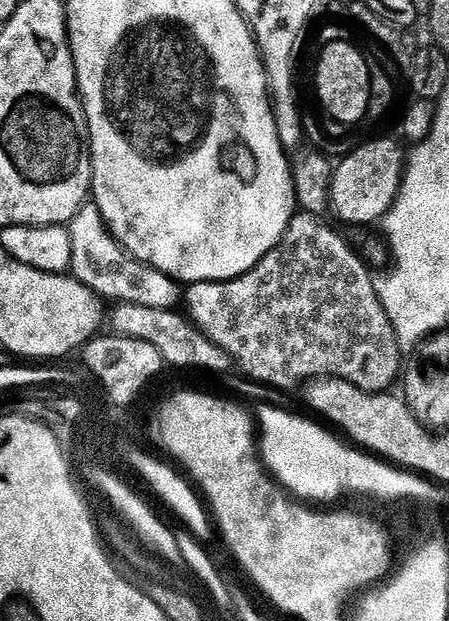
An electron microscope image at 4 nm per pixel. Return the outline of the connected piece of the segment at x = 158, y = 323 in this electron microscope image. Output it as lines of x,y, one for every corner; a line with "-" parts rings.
122,302
116,303
112,308
115,309
112,312
110,309
109,312
110,331
117,336
128,336
134,340
149,342
149,346
157,346
164,365
171,367
172,364
175,368
200,368
203,372
227,372
230,368
233,368
231,357
227,356
209,338
205,338
202,330
195,327
182,311
169,308
150,308
149,306
137,306
136,304
124,304

